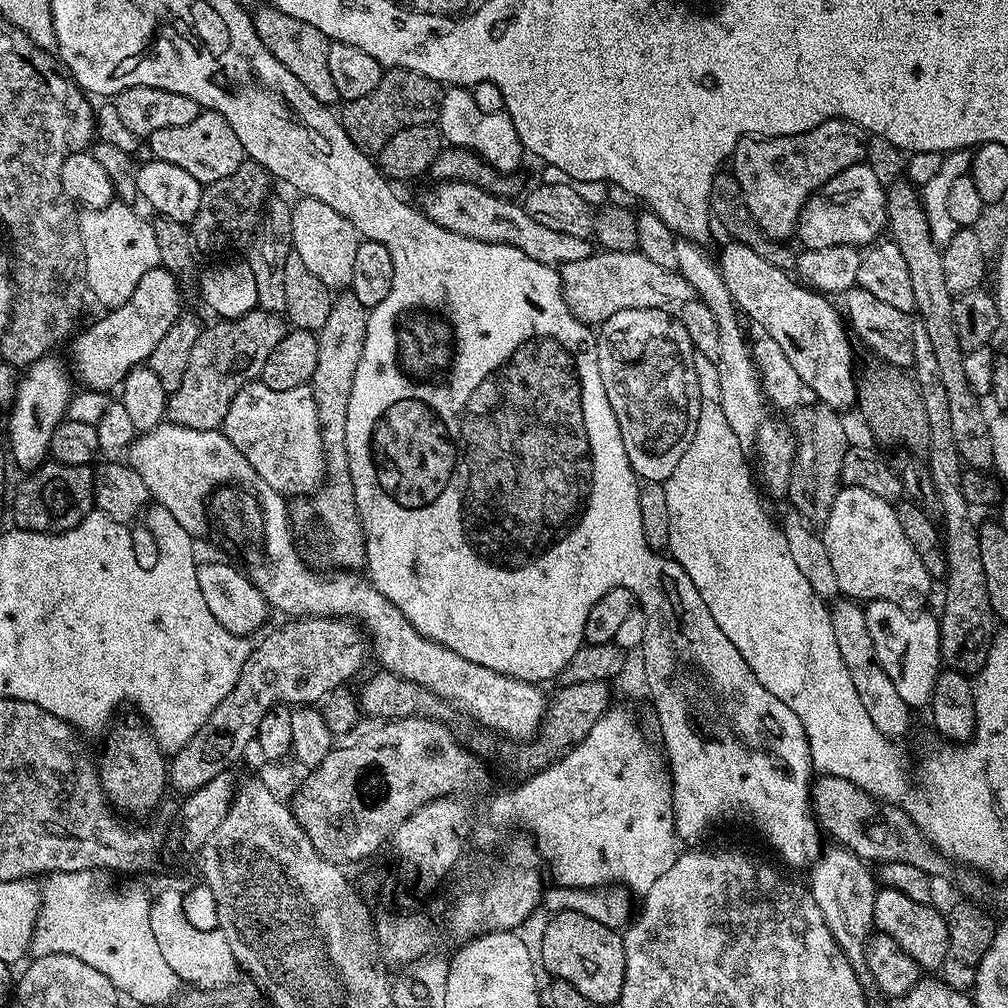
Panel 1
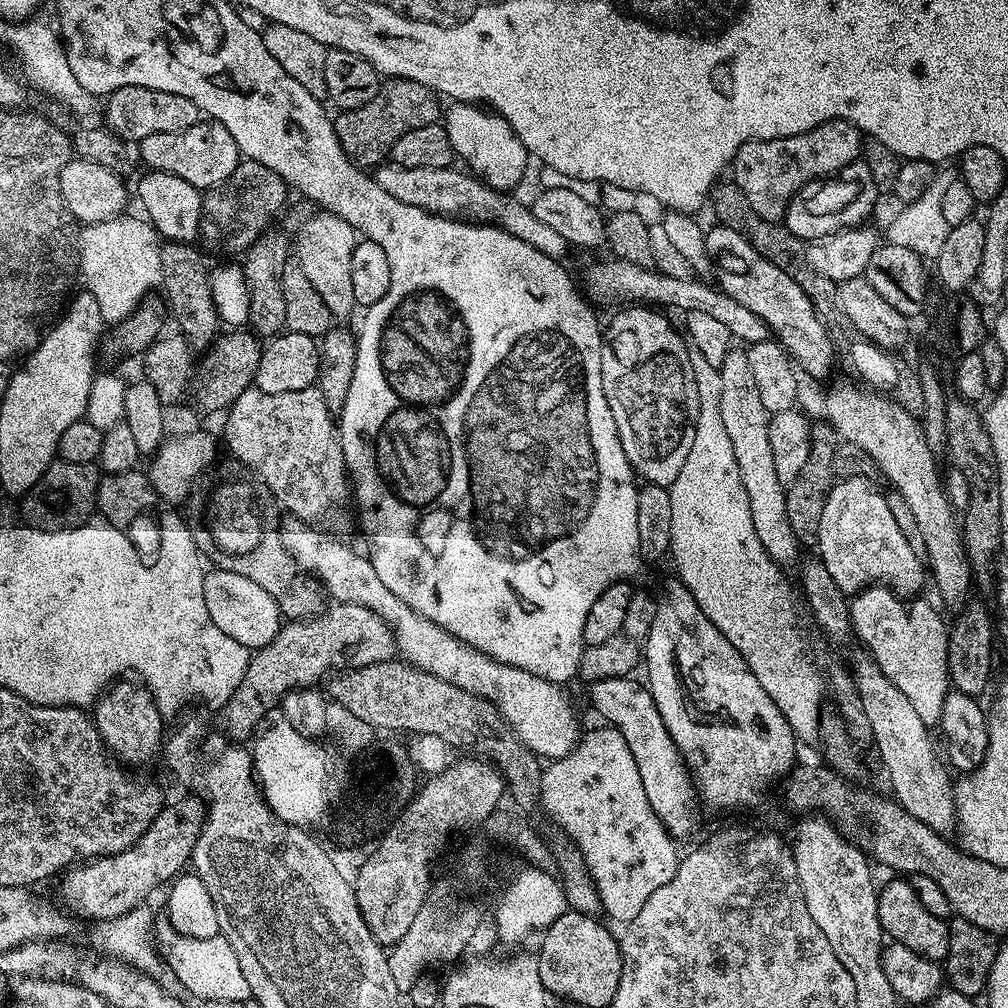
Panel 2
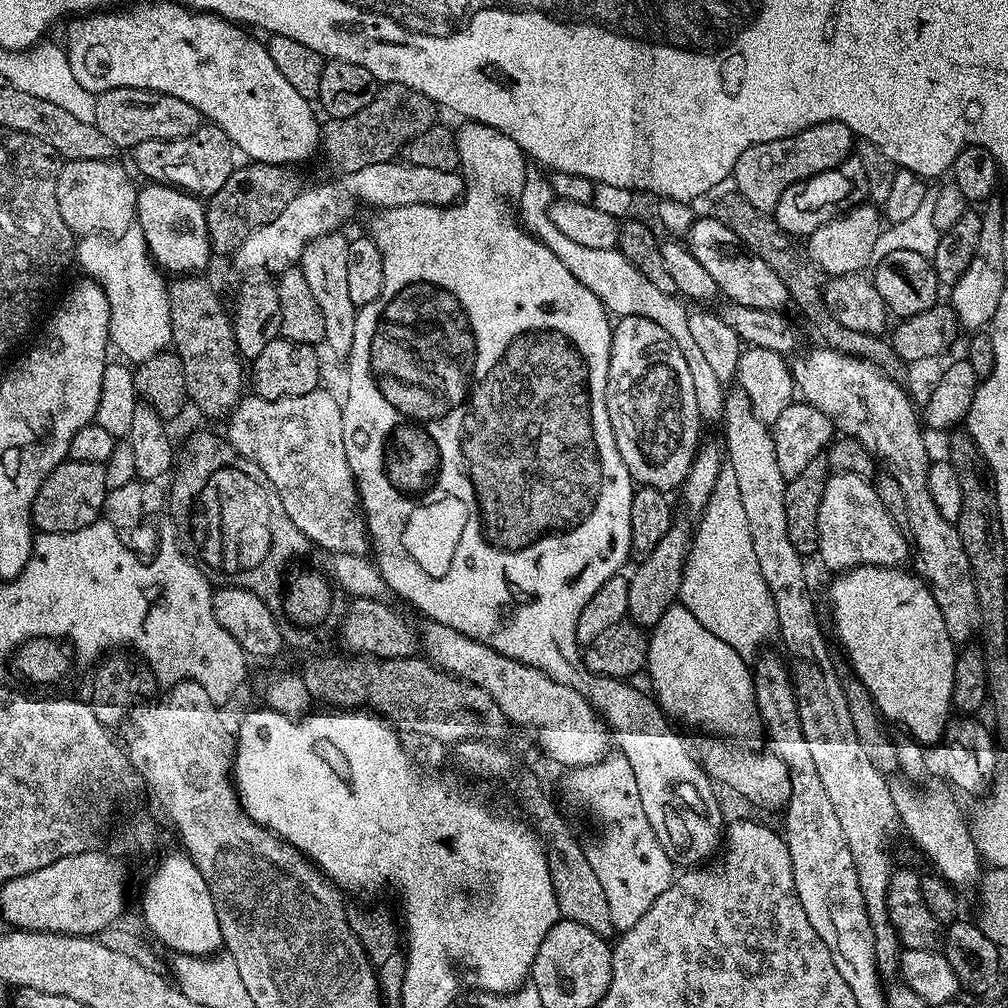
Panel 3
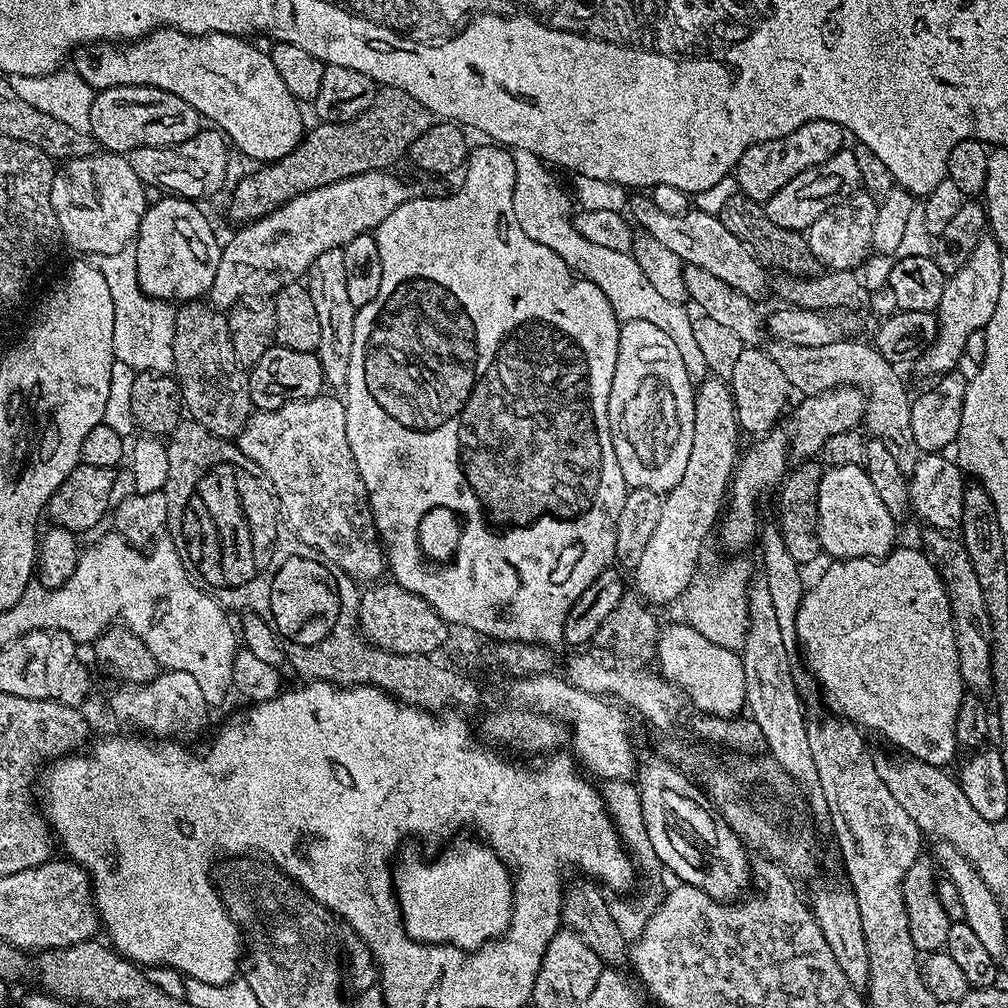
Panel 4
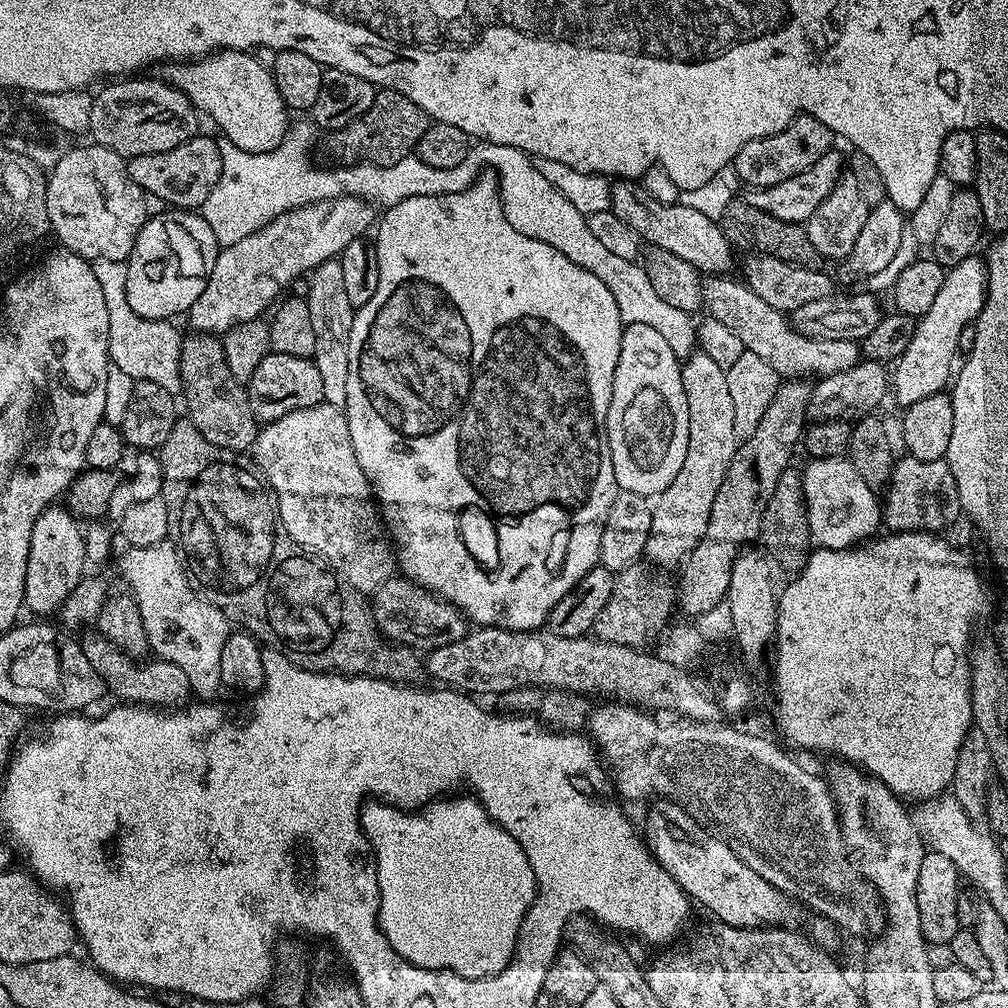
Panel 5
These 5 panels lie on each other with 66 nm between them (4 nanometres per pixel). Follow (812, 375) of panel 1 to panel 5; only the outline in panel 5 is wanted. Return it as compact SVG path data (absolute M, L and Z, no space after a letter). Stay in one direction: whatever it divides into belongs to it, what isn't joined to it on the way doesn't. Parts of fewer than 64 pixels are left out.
M632 178L617 179L611 187L610 211L618 218L622 218L622 222L626 222L630 230L637 232L645 245L670 250L670 254L686 258L686 262L690 262L690 266L694 266L701 274L731 273L734 249L717 221L681 202L667 204L650 198L650 194L644 192L643 183Z

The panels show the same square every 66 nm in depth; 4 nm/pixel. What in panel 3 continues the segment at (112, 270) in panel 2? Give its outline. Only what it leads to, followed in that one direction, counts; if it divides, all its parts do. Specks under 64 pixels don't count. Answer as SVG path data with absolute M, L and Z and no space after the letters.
M138 226L127 228L121 236L85 236L75 245L74 260L84 267L83 275L91 278L104 289L106 302L110 308L108 339L111 347L121 352L125 361L133 365L141 364L146 358L165 351L172 342L172 323L170 322L170 298L166 280L149 256L146 238Z

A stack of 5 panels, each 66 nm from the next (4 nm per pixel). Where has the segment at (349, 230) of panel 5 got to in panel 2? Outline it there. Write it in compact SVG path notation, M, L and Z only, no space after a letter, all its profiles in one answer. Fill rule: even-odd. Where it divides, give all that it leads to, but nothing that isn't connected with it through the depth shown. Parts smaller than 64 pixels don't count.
M393 164L379 165L374 172L376 182L382 190L405 202L408 206L416 206L436 216L450 216L466 219L473 223L497 224L497 227L506 230L528 246L540 250L547 257L563 259L564 254L570 250L567 240L551 229L546 222L535 218L531 207L525 203L510 197L509 193L489 187L479 177L460 171L456 166L446 168L426 167L398 167ZM465 172L465 173L464 173Z

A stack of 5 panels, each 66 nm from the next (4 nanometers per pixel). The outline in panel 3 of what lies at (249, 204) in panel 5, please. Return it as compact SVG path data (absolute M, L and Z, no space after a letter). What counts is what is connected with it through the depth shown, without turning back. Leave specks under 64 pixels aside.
M536 170L529 171L526 182L518 193L518 199L520 199L520 208L518 204L519 223L541 244L547 246L554 254L554 258L558 258L558 262L562 262L562 266L566 266L566 270L570 270L570 274L574 274L574 278L578 278L578 282L582 282L582 286L586 286L586 290L594 293L613 317L641 316L650 318L654 322L658 322L658 326L662 326L666 330L666 334L670 334L670 338L674 338L678 350L682 350L682 358L686 358L686 367L690 369L690 378L694 378L694 398L698 402L701 417L719 417L724 409L726 388L713 373L705 356L701 355L701 348L697 347L696 340L693 339L688 321L690 312L688 308L684 309L685 301L677 298L673 293L658 290L658 286L654 286L654 282L650 282L650 278L646 278L646 274L642 274L642 270L635 268L620 253L619 248L594 250L591 246L582 246L582 242L574 242L572 239L566 238L566 234L562 234L562 230L558 230L558 226L554 226L554 222L550 222L548 217L548 207L552 205L554 199L552 184L546 177L539 176Z

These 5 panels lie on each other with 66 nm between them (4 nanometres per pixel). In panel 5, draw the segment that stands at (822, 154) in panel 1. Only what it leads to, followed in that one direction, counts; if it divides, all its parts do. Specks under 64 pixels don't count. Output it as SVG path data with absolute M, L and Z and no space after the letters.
M801 114L795 116L778 134L746 142L742 150L738 150L734 169L749 189L778 186L778 182L786 182L786 178L794 178L811 170L814 162L822 158L822 154L833 151L832 140L834 141L834 133L822 122L818 122L818 118Z

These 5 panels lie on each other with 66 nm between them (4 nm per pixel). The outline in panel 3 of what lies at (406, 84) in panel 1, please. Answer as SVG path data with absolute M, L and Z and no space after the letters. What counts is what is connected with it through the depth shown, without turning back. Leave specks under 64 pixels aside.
M385 84L377 92L374 102L370 102L370 106L362 106L358 114L350 114L350 118L329 119L328 125L326 123L323 125L320 137L322 156L324 152L329 166L337 168L336 172L340 174L356 171L374 163L395 161L401 155L402 149L410 142L410 138L418 138L422 130L430 130L430 126L437 123L436 112L438 113L438 106L430 98L426 98L426 94L418 90L410 90L410 86Z

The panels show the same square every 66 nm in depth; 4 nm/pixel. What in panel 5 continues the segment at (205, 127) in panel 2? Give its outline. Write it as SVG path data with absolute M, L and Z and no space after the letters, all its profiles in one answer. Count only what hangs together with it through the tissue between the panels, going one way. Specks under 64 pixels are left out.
M203 134L193 136L182 146L174 146L174 150L129 156L126 163L130 178L145 194L152 195L153 192L158 199L165 200L165 205L185 210L203 205L222 174L222 154L216 140Z

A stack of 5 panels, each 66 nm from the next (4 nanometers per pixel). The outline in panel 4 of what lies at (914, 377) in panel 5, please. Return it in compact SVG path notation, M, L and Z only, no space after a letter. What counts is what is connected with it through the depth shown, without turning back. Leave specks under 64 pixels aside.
M986 234L978 240L977 246L970 254L970 259L956 271L952 276L947 277L944 283L942 299L937 308L937 332L936 338L931 345L927 345L918 360L918 365L933 376L941 376L953 371L959 360L963 359L966 339L970 334L988 324L990 318L994 316L994 309L998 306L998 295L1002 286L1002 260L1004 259L1003 249L991 234Z

